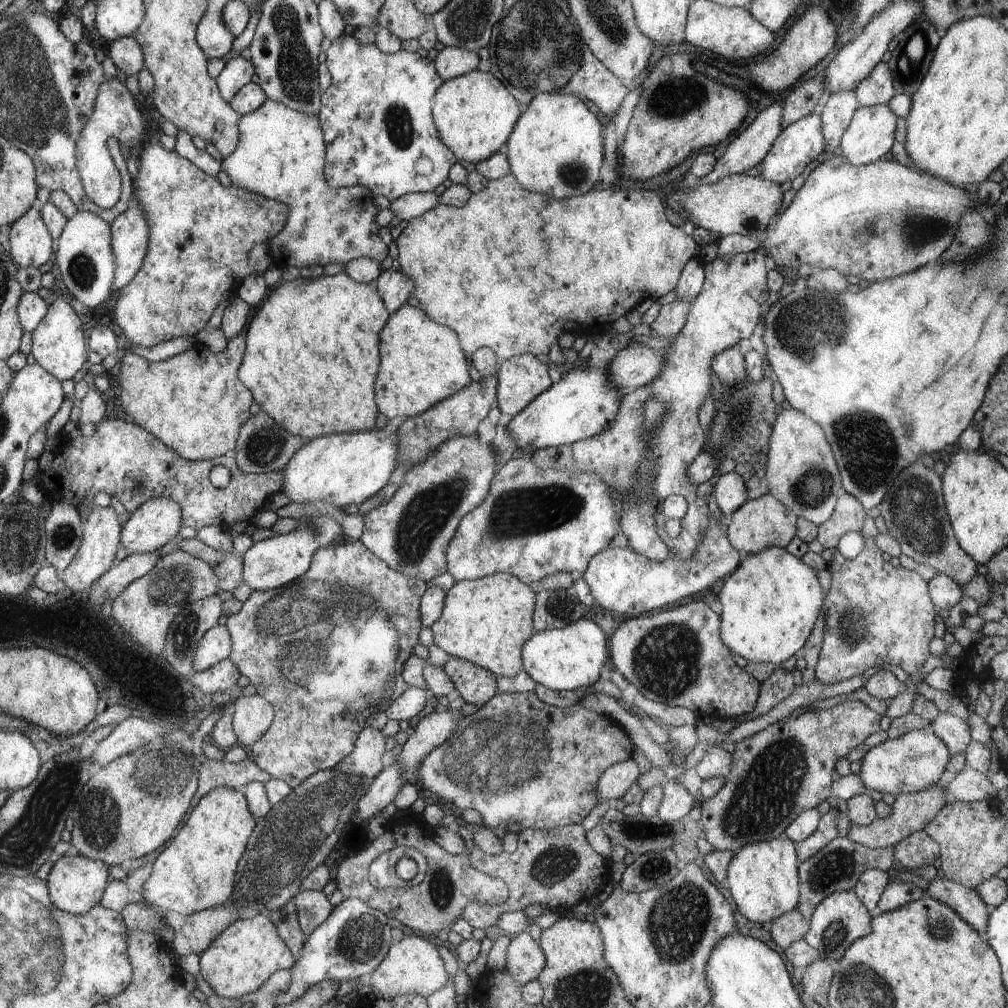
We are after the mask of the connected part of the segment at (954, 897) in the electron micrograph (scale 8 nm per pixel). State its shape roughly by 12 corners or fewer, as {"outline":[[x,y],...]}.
{"outline":[[939,875],[930,897],[986,935],[990,910],[975,890]]}

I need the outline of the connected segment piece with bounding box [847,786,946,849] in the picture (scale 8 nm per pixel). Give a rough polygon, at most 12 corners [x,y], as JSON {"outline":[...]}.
{"outline":[[931,786],[899,794],[889,816],[850,824],[847,837],[871,849],[894,847],[924,830],[945,805]]}

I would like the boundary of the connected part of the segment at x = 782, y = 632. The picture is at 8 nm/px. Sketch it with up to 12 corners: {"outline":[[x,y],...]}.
{"outline":[[786,549],[743,558],[718,594],[722,642],[781,665],[824,592]]}

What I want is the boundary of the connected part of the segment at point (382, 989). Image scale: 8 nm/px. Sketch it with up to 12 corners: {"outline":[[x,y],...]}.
{"outline":[[424,936],[393,941],[367,981],[377,999],[450,982]]}

